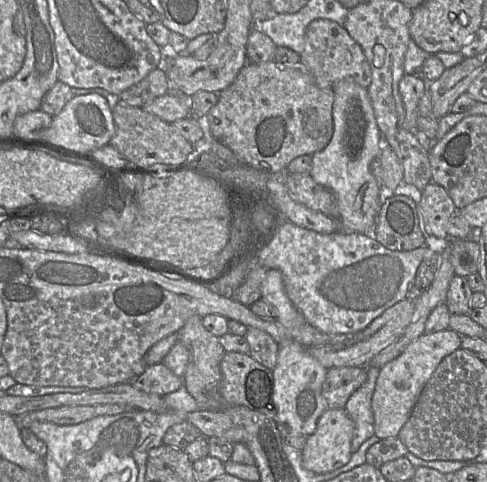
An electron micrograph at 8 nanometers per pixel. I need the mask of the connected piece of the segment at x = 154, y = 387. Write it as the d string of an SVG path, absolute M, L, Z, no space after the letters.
M163 363L148 366L142 374L130 382L139 390L160 396L177 391L184 385L183 378L176 376Z

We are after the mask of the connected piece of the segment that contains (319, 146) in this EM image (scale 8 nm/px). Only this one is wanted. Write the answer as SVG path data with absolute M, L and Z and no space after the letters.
M273 60L265 63L246 63L246 65L237 74L233 83L226 89L218 93L218 102L209 110L205 116L205 124L209 128L212 136L218 142L229 148L239 159L241 164L261 170L263 172L284 171L288 164L301 155L312 155L315 152L323 150L331 140L333 135L333 87L320 87L316 84L310 74L301 68L290 68L283 65L277 65Z

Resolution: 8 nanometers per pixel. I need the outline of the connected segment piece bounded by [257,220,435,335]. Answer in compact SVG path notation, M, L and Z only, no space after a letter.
M282 220L270 243L258 254L257 263L267 269L280 270L285 291L306 322L329 334L355 335L388 308L412 296L417 269L426 257L434 255L427 246L410 251L390 250L381 245L371 233L322 234Z

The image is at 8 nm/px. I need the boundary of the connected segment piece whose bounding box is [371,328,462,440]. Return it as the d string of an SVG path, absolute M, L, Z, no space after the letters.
M450 328L432 334L424 333L410 343L397 358L380 369L371 404L374 435L379 440L398 436L437 366L447 355L461 348L461 338L461 335Z

